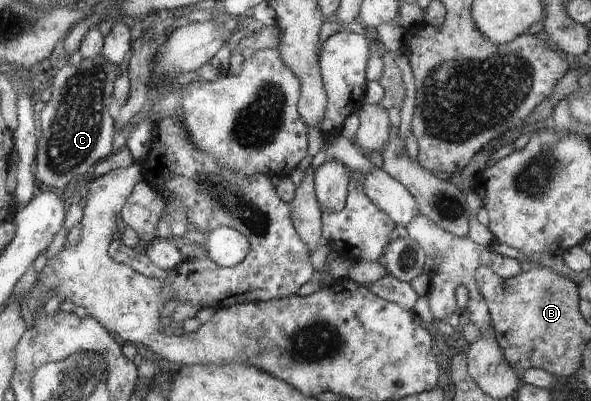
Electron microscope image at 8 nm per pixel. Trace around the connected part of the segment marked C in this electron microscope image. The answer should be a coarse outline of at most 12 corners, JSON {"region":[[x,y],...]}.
{"region":[[103,56],[57,71],[41,112],[39,188],[84,182],[113,151]]}

